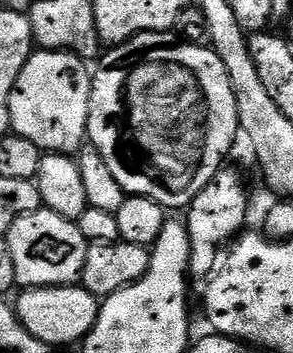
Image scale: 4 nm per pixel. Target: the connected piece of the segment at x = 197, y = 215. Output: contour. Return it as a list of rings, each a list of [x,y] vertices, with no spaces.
[[[220,169],[213,177],[213,181],[209,181],[205,189],[201,189],[199,196],[185,211],[185,222],[191,242],[189,275],[192,280],[203,278],[206,280],[220,262],[219,246],[223,242],[226,244],[234,240],[246,228],[243,226],[247,223],[247,191],[243,188],[242,177],[235,171],[227,170]]]

